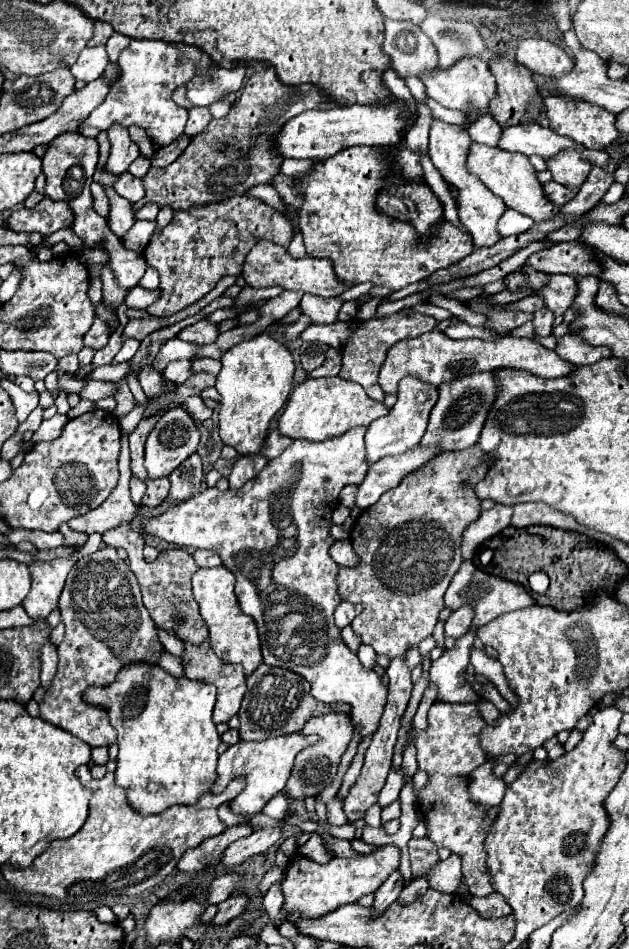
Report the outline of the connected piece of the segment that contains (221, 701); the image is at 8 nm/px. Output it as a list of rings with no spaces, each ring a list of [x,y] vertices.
[[[186,642],[186,652],[182,656],[182,662],[184,662],[184,670],[186,670],[186,678],[190,680],[202,680],[202,682],[208,682],[208,684],[214,684],[218,688],[218,702],[214,706],[214,722],[228,722],[240,708],[240,702],[242,702],[242,696],[246,692],[246,676],[240,668],[240,664],[228,664],[224,660],[220,660],[208,642],[204,642],[202,646],[194,646],[190,642]]]

